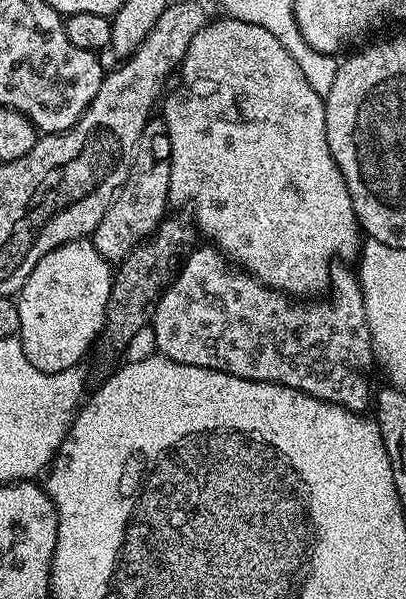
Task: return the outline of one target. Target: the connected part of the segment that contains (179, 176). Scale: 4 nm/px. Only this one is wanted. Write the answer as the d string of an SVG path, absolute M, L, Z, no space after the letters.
M217 17L207 23L198 33L194 33L194 41L190 41L190 49L186 49L186 57L179 64L180 84L172 96L169 94L163 100L164 112L162 118L166 129L170 129L170 189L168 190L169 204L184 209L189 203L191 218L198 228L199 234L205 240L211 241L220 248L223 255L237 268L243 269L249 275L293 297L316 297L327 292L330 287L334 261L352 261L357 258L362 246L360 223L354 213L354 205L350 201L350 189L346 189L346 181L330 153L330 145L326 141L326 109L325 96L314 93L310 89L310 81L306 81L302 69L298 69L298 61L290 57L290 53L274 37L274 33L266 33L258 25L250 25L246 21L238 21L227 17Z

